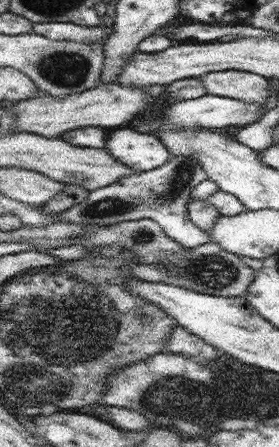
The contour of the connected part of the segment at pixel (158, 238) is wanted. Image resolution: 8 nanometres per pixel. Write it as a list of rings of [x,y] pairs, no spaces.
[[[127,220],[119,222],[101,230],[95,230],[93,234],[85,234],[85,244],[87,246],[107,246],[107,244],[121,244],[119,248],[125,248],[127,252],[133,252],[141,264],[161,264],[169,272],[169,282],[179,284],[181,288],[201,292],[201,294],[211,294],[211,296],[225,296],[225,298],[235,298],[235,296],[245,296],[247,286],[255,278],[255,270],[245,266],[243,260],[239,260],[237,254],[225,252],[219,244],[207,242],[197,248],[183,248],[179,242],[171,240],[165,236],[163,228],[149,220]]]

